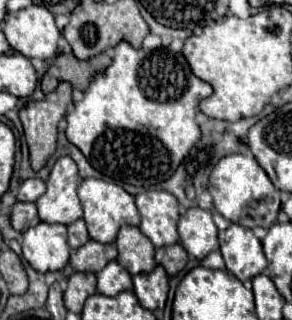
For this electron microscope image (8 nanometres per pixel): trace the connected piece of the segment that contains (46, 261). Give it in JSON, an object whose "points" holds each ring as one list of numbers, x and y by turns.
{"points":[[38,223,24,231,22,255,40,273,62,269,70,257,66,225]]}

